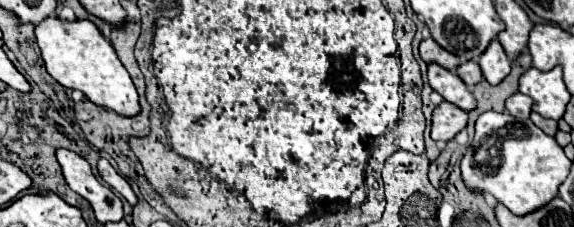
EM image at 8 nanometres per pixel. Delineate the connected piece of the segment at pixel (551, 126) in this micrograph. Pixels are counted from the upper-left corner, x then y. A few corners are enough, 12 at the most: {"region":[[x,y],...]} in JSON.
{"region":[[532,112],[532,120],[548,136],[558,130],[556,120],[546,120],[538,112]]}

